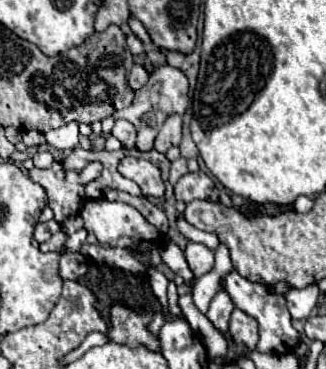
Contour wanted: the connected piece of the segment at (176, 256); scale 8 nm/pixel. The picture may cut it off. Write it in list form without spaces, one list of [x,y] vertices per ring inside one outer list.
[[[167,243],[161,249],[161,257],[171,267],[171,271],[175,271],[177,275],[181,275],[185,279],[185,283],[193,281],[193,275],[191,275],[191,269],[189,269],[187,261],[185,261],[185,255],[183,255],[183,251],[175,243]]]

